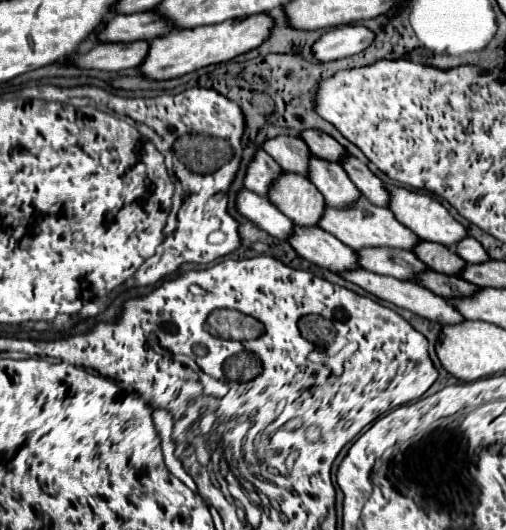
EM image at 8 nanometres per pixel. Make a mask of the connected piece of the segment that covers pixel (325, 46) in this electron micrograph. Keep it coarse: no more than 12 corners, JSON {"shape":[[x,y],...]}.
{"shape":[[340,26],[312,44],[318,62],[332,62],[366,50],[374,32]]}

